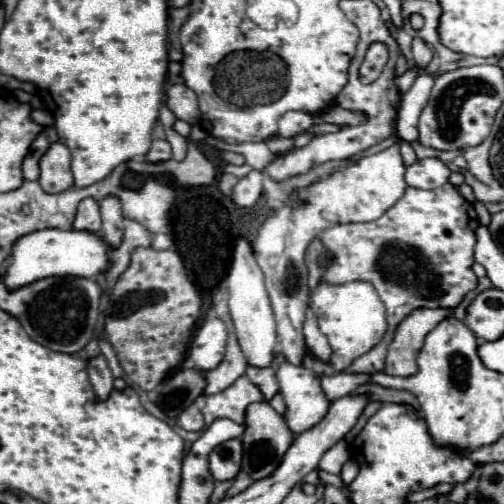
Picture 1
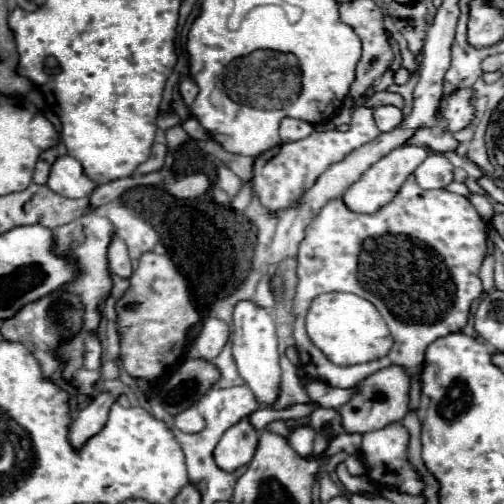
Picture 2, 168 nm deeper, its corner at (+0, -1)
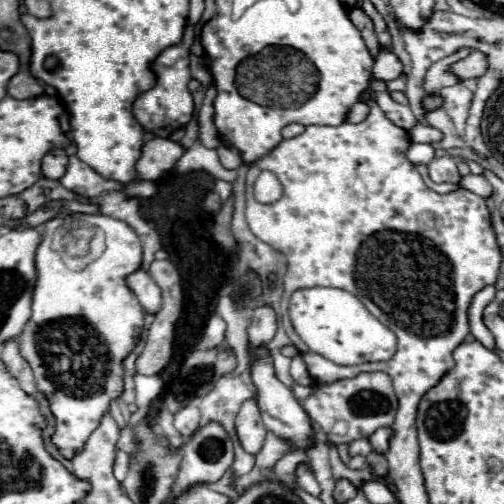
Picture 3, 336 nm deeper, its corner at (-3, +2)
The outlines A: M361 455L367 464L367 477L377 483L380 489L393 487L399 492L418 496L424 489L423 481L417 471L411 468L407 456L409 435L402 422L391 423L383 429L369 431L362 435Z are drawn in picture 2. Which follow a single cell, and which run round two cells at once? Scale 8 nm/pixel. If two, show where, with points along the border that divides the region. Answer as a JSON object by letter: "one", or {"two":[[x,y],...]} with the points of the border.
{"A":"one"}

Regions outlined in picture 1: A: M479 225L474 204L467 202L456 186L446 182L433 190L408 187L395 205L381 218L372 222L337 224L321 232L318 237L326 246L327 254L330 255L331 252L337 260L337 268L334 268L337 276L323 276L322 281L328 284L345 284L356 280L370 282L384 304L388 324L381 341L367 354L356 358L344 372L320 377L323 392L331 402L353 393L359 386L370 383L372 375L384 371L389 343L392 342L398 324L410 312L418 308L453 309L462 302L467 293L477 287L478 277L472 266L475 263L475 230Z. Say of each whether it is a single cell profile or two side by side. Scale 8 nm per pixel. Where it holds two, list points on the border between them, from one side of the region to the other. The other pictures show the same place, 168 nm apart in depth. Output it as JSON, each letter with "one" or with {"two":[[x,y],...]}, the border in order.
{"A":{"two":[[344,371],[368,372],[371,375]]}}

